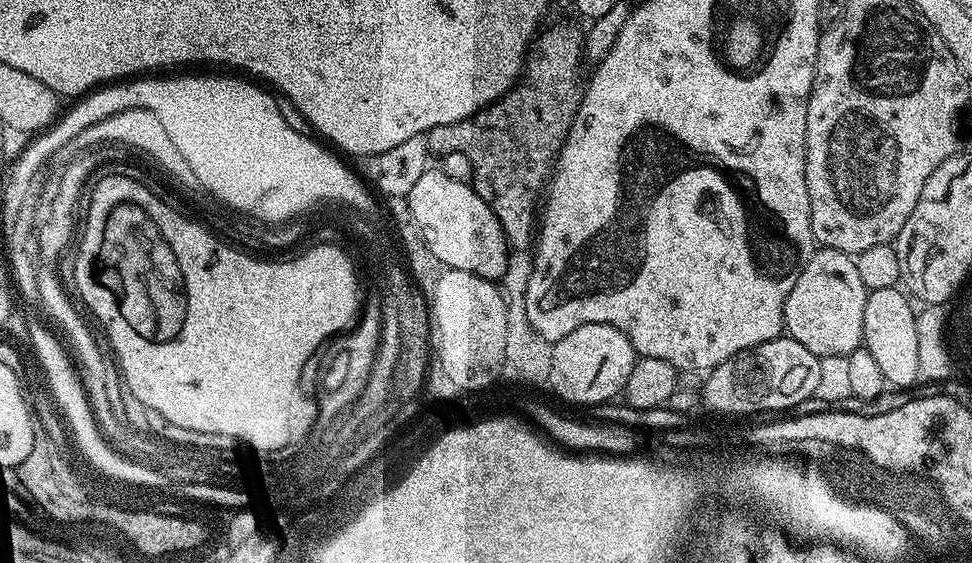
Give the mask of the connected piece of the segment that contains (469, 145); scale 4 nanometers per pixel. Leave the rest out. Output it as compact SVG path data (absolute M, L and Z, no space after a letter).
M572 24L546 28L529 47L522 75L506 95L464 120L434 126L426 134L433 157L454 151L466 154L472 164L470 183L491 206L504 231L504 239L513 249L533 243L538 228L536 199L539 196L541 199L549 183L550 169L568 137L586 84L585 77L580 77L580 63L586 60L585 33Z

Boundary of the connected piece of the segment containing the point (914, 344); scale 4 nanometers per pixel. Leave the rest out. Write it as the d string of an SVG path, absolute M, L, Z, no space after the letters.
M899 287L887 288L886 290L874 290L868 293L866 298L866 310L862 314L862 330L864 338L863 347L874 354L879 368L882 370L885 381L893 389L911 389L918 380L918 335L915 330L916 315L910 310L908 297L904 292L900 293Z

